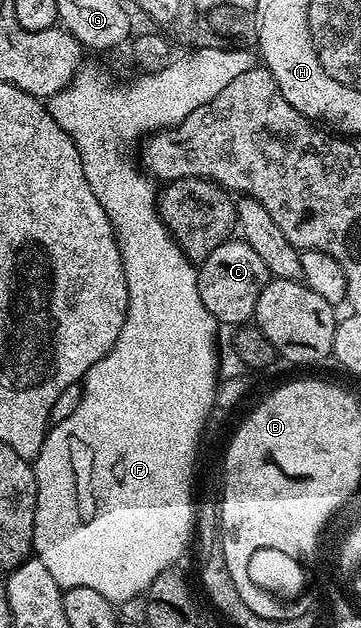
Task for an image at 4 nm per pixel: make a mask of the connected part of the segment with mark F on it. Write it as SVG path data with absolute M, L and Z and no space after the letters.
M198 47L186 50L185 55L181 55L172 60L168 67L163 68L159 73L138 74L134 83L112 83L109 75L105 71L100 71L97 67L82 66L77 76L70 81L59 93L55 93L52 99L48 100L47 106L51 117L55 117L57 124L73 138L75 145L79 149L79 157L83 161L83 173L87 177L87 185L91 185L91 193L99 197L99 205L107 213L107 217L113 226L113 232L119 245L119 253L123 261L123 273L127 281L127 315L123 321L123 329L119 329L119 337L115 345L91 369L85 374L83 386L81 387L81 400L79 405L75 405L75 413L64 421L52 424L45 440L41 446L41 452L37 458L32 460L35 481L37 482L37 508L35 509L35 525L33 526L33 551L43 565L47 565L47 573L55 577L55 581L62 589L67 587L82 587L83 589L96 589L98 593L103 593L114 605L126 603L131 597L136 595L144 596L149 587L159 577L159 573L170 570L173 563L185 551L185 546L189 543L189 534L193 531L193 458L197 455L197 442L201 439L201 430L205 427L205 422L209 419L209 410L214 410L217 402L217 385L219 374L217 375L217 330L219 324L217 318L203 305L199 297L199 285L197 284L197 267L194 260L179 249L179 245L173 240L173 235L163 225L161 214L157 211L158 188L154 180L140 166L137 167L125 156L125 146L133 143L137 138L148 137L154 131L164 131L167 127L174 127L183 117L195 113L211 97L217 96L226 85L231 85L239 73L247 73L255 65L255 55L252 50L244 47L235 49L207 49Z

